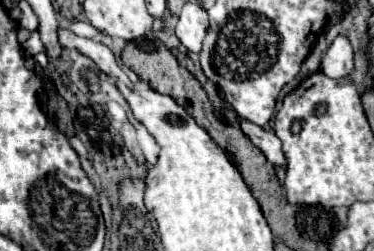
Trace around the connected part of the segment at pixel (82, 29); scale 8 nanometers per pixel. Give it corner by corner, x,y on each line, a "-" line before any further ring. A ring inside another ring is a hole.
81,20
72,21
72,23
68,26
68,29
77,34
78,36
87,37
91,39
93,38
94,40
98,41
104,36
101,31
93,28
91,24

